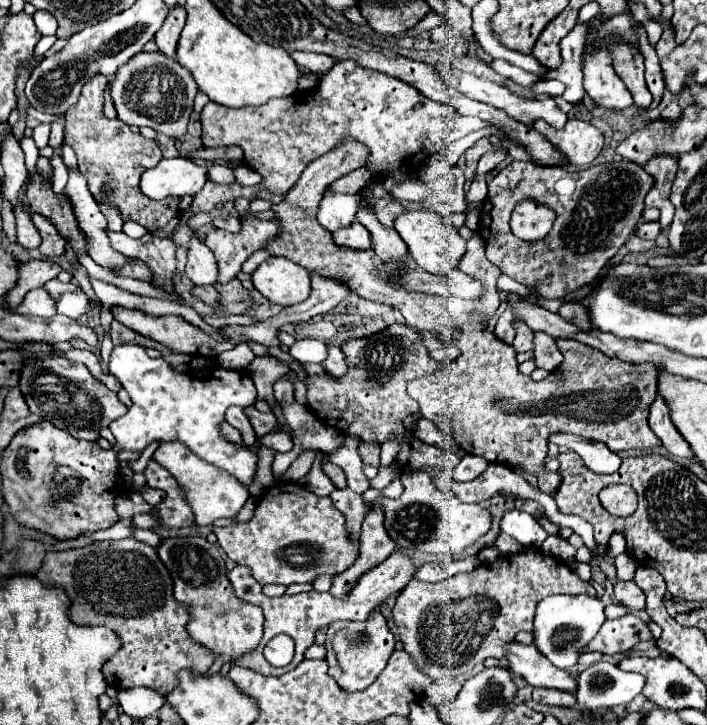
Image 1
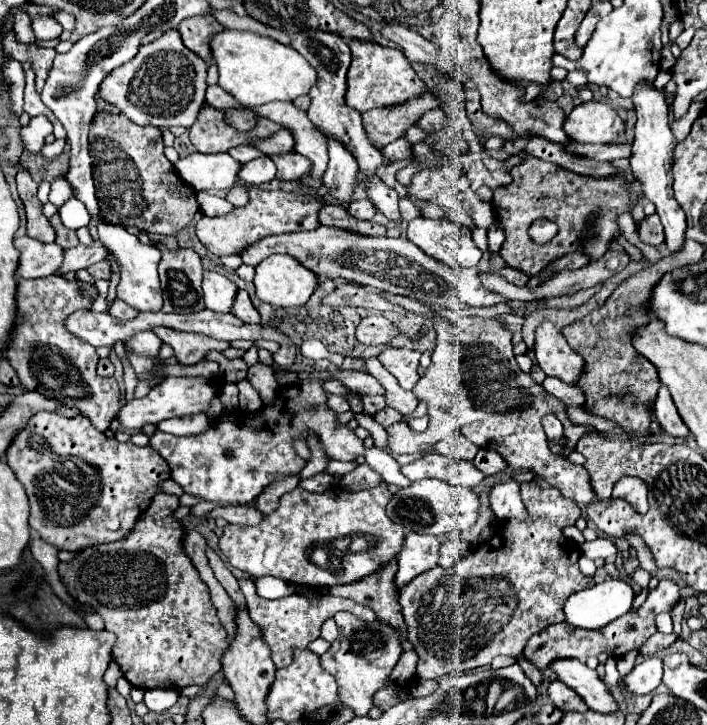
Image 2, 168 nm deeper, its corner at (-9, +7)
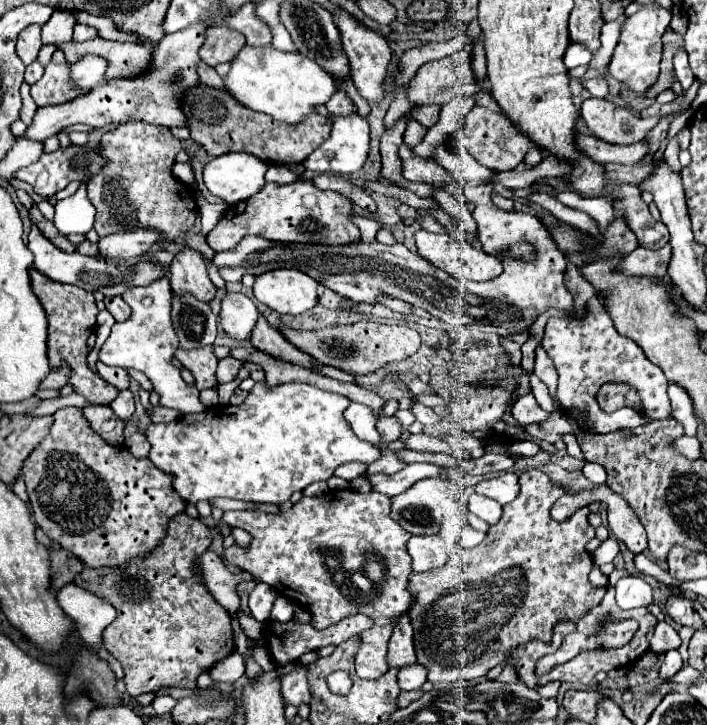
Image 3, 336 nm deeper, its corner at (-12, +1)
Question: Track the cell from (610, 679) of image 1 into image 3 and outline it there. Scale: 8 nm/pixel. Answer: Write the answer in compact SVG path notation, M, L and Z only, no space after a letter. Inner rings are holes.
M670 650L668 654L666 654L666 662L662 664L662 668L660 668L660 678L662 680L666 680L666 678L670 678L670 676L674 676L680 668L682 668L682 656L680 656L680 652L678 650Z

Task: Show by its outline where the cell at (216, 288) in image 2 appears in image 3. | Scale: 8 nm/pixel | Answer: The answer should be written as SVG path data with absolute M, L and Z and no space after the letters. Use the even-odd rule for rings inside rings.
M226 292L222 298L220 326L232 340L250 340L258 316L260 314L248 296Z

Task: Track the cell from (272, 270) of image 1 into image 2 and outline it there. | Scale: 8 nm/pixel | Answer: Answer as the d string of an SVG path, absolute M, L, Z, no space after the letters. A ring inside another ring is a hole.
M271 254L257 266L257 298L275 306L303 306L317 286L317 274L289 254Z

